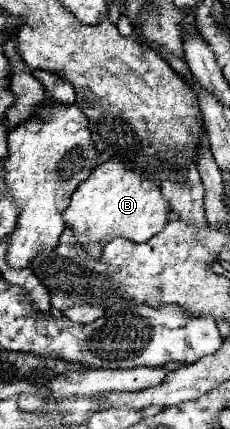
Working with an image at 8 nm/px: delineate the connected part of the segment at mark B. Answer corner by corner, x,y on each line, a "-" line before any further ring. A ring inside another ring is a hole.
106,161
104,165
96,167
72,193
72,201
64,211
64,221
74,231
78,245
94,259
100,259
102,247
116,237
146,243
164,229
168,223
168,213
170,207
154,181
144,179
140,173
124,167
118,161

